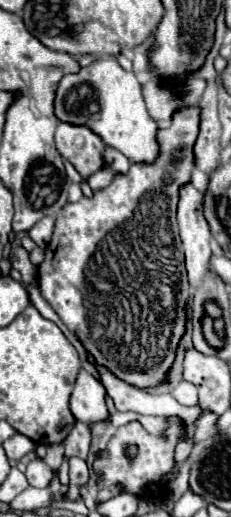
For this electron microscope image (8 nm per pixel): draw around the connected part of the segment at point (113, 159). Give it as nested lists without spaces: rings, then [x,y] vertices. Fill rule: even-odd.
[[[106,147],[106,149],[102,151],[102,161],[104,161],[106,167],[112,167],[112,169],[118,171],[118,173],[128,173],[130,161],[128,161],[120,151],[116,151],[114,147]]]

